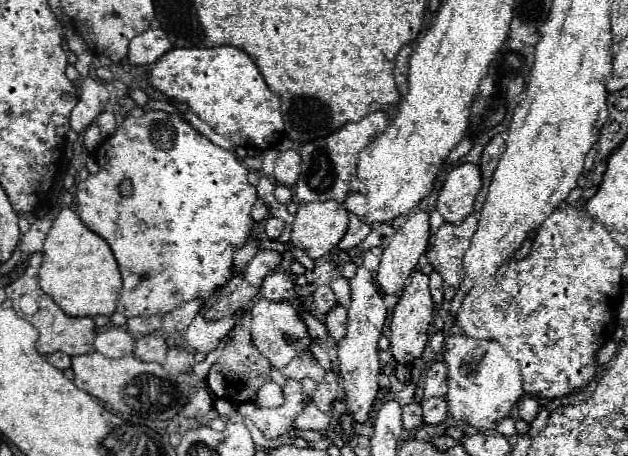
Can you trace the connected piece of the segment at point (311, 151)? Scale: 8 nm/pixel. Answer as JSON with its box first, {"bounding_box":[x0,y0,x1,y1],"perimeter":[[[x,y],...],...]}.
{"bounding_box":[294,110,388,202],"perimeter":[[[374,110],[368,116],[364,116],[358,122],[348,122],[342,128],[334,130],[332,134],[310,140],[302,144],[300,148],[300,178],[294,186],[294,194],[300,202],[312,202],[312,200],[338,200],[346,202],[346,198],[352,192],[362,192],[366,194],[364,182],[356,174],[356,162],[358,154],[364,146],[370,144],[370,140],[382,132],[388,124],[388,116],[382,110]]]}

